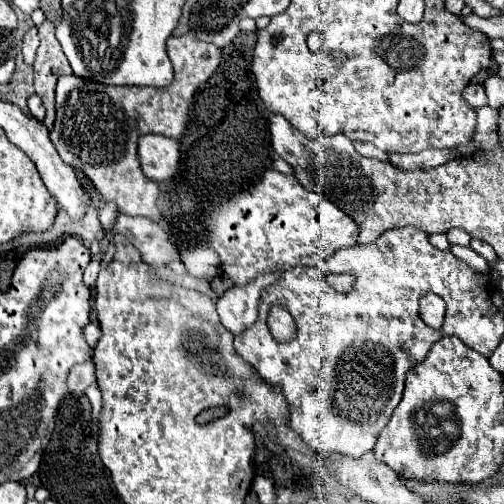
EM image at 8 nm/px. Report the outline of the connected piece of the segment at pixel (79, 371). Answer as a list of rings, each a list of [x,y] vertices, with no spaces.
[[[80,363],[70,369],[70,375],[68,375],[68,391],[70,393],[82,395],[86,391],[86,387],[90,387],[92,383],[96,383],[92,363]]]

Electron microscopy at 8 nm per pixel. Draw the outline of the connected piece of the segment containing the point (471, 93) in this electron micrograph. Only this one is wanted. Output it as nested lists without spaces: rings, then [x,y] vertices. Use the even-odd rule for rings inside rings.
[[[470,83],[466,89],[464,89],[464,99],[468,101],[470,107],[482,107],[486,105],[486,93],[484,93],[484,87],[480,83]]]

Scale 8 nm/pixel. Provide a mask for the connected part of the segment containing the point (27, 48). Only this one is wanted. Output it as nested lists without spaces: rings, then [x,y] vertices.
[[[36,27],[28,29],[24,35],[24,43],[22,43],[22,55],[24,55],[24,63],[32,65],[34,57],[36,57],[36,49],[38,49],[38,35],[36,35]]]

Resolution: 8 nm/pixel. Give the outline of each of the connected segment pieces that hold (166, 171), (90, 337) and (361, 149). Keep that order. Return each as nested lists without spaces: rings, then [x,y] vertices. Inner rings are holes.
[[[144,135],[138,141],[138,157],[146,177],[174,181],[180,173],[180,141],[164,135]]]
[[[88,323],[84,327],[84,339],[90,347],[94,347],[98,343],[98,337],[100,337],[100,325],[98,323]]]
[[[354,143],[354,149],[360,153],[360,155],[364,155],[364,157],[376,157],[376,159],[380,159],[380,161],[388,161],[388,155],[386,153],[382,153],[380,149],[376,149],[374,145],[370,145],[370,143]]]

